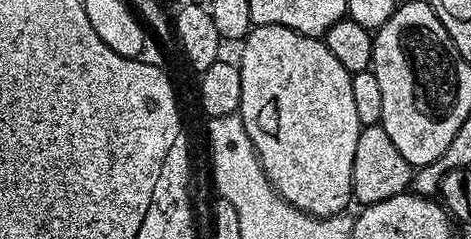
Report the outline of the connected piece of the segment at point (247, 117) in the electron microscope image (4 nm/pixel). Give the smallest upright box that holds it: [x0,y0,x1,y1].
[238,25,360,217]

